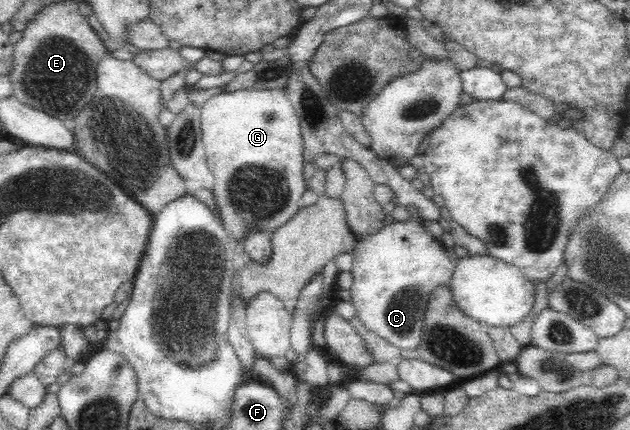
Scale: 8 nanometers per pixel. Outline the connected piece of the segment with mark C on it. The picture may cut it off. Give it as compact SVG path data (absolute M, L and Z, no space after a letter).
M410 216L405 221L394 221L365 240L358 240L352 252L351 273L353 282L350 288L352 304L370 335L386 339L400 350L414 350L422 338L422 325L427 302L434 287L449 286L455 263L448 257L444 246L423 228L421 216Z

